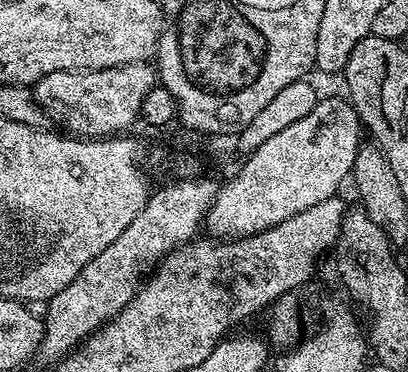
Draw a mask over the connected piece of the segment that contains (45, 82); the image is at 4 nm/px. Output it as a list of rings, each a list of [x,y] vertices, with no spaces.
[[[150,62],[126,63],[96,71],[58,71],[41,77],[33,85],[39,106],[52,120],[60,119],[75,137],[102,139],[119,137],[140,118],[145,97],[157,86],[157,71]]]

